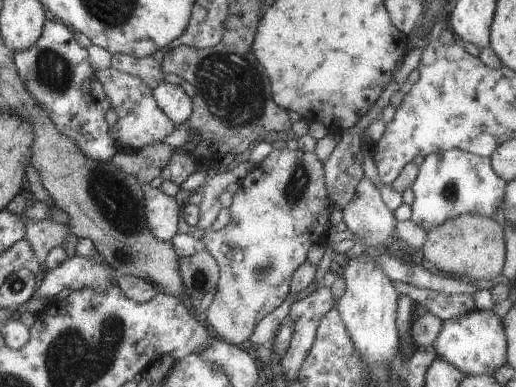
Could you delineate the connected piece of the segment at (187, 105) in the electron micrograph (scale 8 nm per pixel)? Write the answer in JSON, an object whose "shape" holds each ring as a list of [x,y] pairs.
{"shape":[[[162,81],[153,89],[156,104],[177,126],[189,120],[193,113],[193,100],[179,84]]]}

